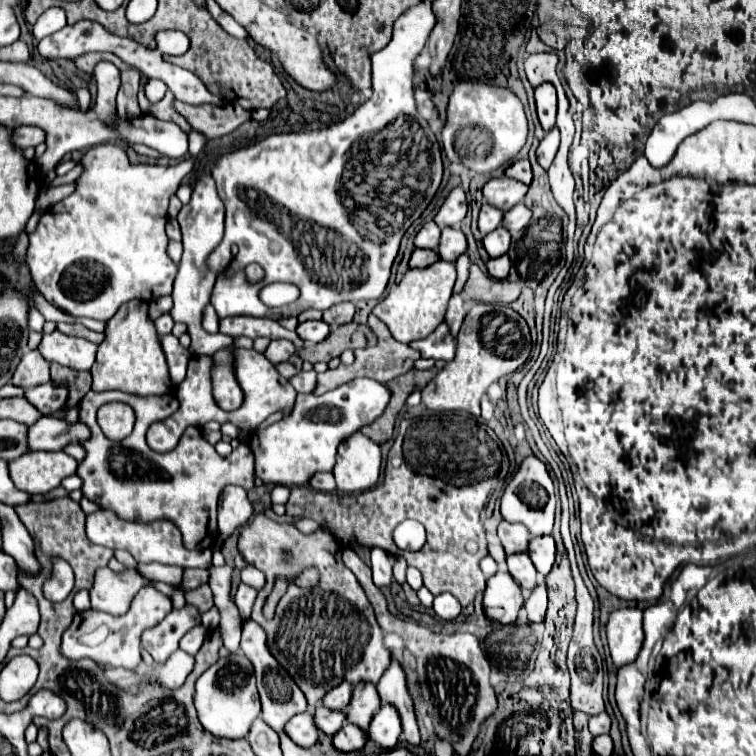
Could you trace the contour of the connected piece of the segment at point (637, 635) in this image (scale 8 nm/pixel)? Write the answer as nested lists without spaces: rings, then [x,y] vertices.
[[[626,607],[626,609],[612,611],[606,623],[606,637],[616,667],[634,661],[644,641],[642,609]]]

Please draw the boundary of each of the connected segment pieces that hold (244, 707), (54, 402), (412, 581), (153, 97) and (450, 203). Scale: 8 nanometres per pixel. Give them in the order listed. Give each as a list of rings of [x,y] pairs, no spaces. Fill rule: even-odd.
[[[234,653],[228,659],[218,659],[198,681],[194,705],[198,719],[206,731],[220,739],[242,739],[248,735],[252,723],[260,715],[260,699],[254,679],[252,663],[242,655]]]
[[[44,383],[38,387],[30,387],[24,391],[24,397],[42,413],[42,415],[52,415],[62,409],[66,403],[68,391],[64,387],[54,387],[52,383]]]
[[[408,567],[406,570],[406,582],[415,591],[419,590],[423,586],[423,580],[420,571],[414,567]]]
[[[148,79],[144,85],[145,95],[152,103],[160,101],[167,91],[166,83],[162,83],[159,79]]]
[[[458,185],[448,193],[448,197],[444,199],[434,221],[438,223],[440,229],[442,227],[458,227],[460,221],[466,217],[466,211],[468,211],[468,199],[466,199],[464,189]]]

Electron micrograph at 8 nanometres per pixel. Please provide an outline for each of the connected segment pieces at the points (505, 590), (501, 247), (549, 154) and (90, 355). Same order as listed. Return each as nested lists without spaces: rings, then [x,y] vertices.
[[[496,573],[488,579],[484,591],[484,611],[500,623],[514,623],[524,603],[520,585],[508,573]]]
[[[504,227],[494,229],[484,237],[484,247],[490,257],[500,257],[510,249],[510,233]]]
[[[554,127],[552,131],[546,133],[546,137],[540,141],[538,151],[536,151],[538,163],[540,163],[544,169],[548,169],[548,167],[552,165],[554,155],[556,155],[556,151],[558,151],[558,145],[560,145],[560,131]]]
[[[54,331],[50,335],[44,335],[40,343],[40,353],[50,363],[56,361],[60,365],[72,367],[72,369],[90,369],[96,359],[98,345],[82,339],[82,337],[66,337],[60,331]]]

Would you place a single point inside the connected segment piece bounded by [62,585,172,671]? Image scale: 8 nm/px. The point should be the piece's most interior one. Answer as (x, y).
(111, 641)

